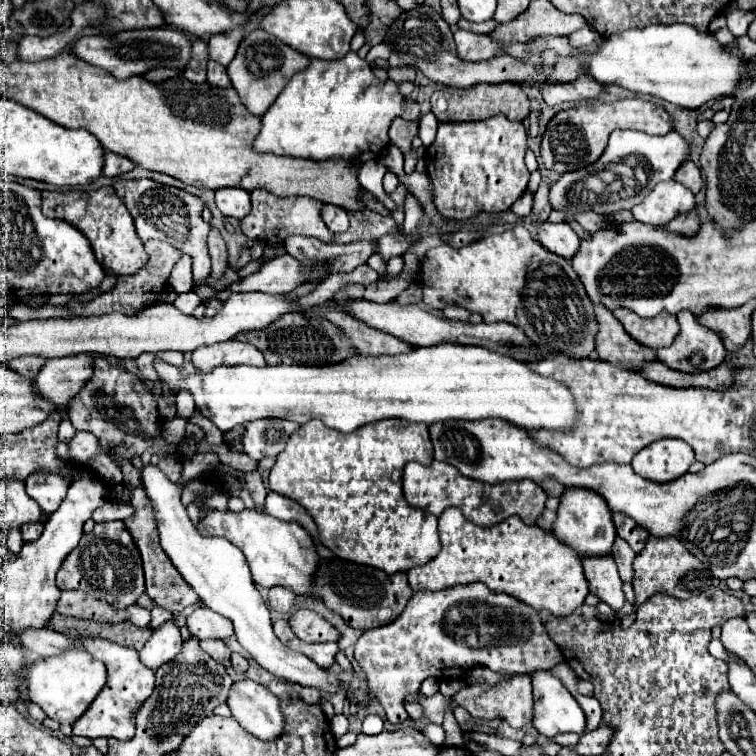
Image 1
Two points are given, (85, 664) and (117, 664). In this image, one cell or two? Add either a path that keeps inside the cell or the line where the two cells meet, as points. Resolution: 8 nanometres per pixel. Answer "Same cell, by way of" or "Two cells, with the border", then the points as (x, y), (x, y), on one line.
Two cells, with the border (72, 725), (84, 715), (84, 712), (92, 705), (92, 702), (98, 697), (98, 694), (107, 682), (106, 665), (101, 660), (96, 660), (80, 645)

